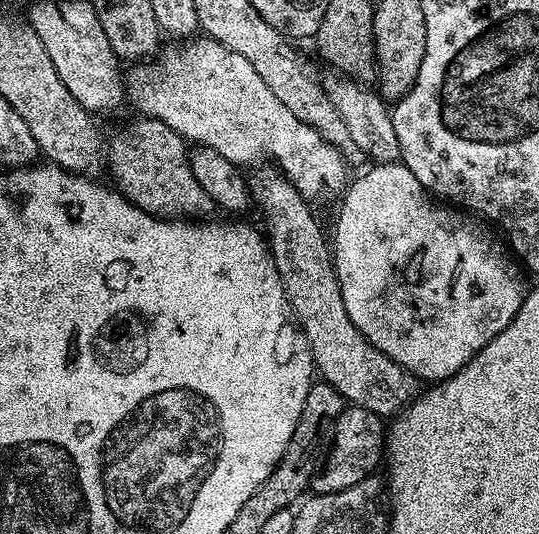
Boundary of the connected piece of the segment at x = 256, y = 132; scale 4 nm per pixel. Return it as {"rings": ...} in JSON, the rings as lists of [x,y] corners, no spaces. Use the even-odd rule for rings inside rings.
{"rings":[[[204,34],[182,43],[178,52],[162,55],[156,62],[149,62],[144,67],[137,66],[133,77],[127,80],[127,100],[138,108],[140,115],[152,118],[171,126],[181,136],[182,140],[211,150],[219,150],[223,158],[238,166],[245,164],[260,165],[268,156],[273,156],[272,163],[281,169],[281,173],[295,186],[298,194],[308,202],[325,200],[346,187],[345,167],[347,161],[335,146],[331,146],[307,122],[299,122],[275,94],[271,94],[271,86],[259,78],[259,70],[243,58],[243,54],[235,54],[235,50],[227,50],[219,42],[215,42]]]}

